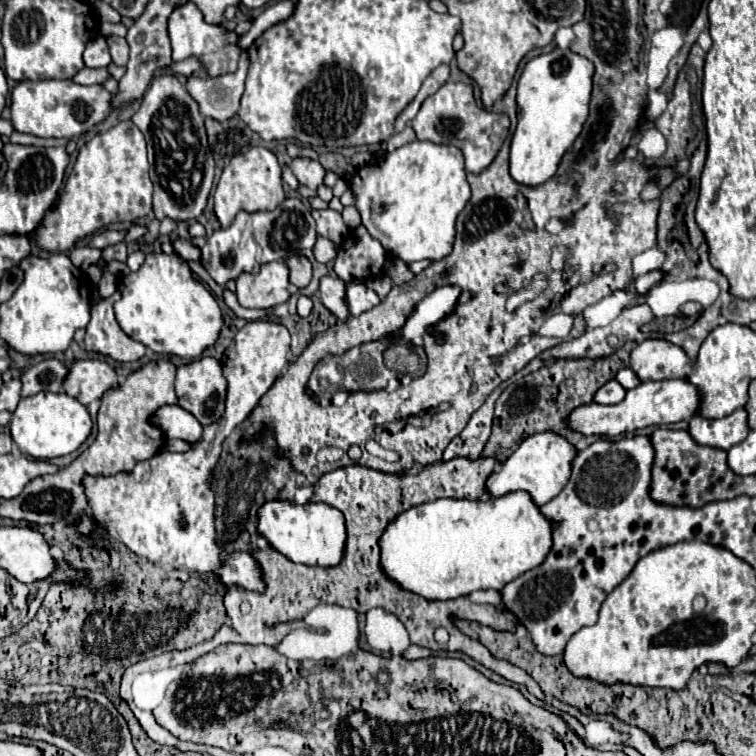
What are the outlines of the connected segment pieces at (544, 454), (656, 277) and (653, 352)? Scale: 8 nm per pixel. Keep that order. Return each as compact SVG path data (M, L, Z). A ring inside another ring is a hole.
M542 432L542 434L528 436L518 446L518 450L498 470L494 470L488 476L486 490L492 498L504 496L508 492L516 492L516 490L524 490L530 494L530 498L536 506L544 506L554 496L558 496L560 490L566 486L566 482L570 478L570 464L574 460L574 456L576 456L574 446L554 432Z
M662 270L646 272L646 274L642 274L642 276L638 276L638 278L634 280L634 292L640 294L640 296L644 296L644 294L646 294L652 286L656 286L662 278L664 278L664 272L662 272Z
M668 340L640 342L630 354L630 368L642 382L686 378L692 372L692 364L684 350Z

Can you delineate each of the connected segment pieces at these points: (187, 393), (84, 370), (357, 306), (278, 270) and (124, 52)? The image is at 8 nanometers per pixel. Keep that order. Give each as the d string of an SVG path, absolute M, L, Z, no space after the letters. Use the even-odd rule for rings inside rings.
M200 358L196 362L190 362L186 366L178 368L176 374L176 394L178 394L178 404L194 414L194 418L202 426L210 426L212 422L218 422L224 414L224 402L226 402L226 378L222 376L222 366L214 358Z
M102 360L74 362L64 380L64 392L84 406L88 406L94 400L100 400L102 394L108 392L108 388L116 386L118 386L116 370Z
M346 294L346 302L350 306L350 314L360 316L378 306L382 300L378 294Z
M268 262L258 274L242 274L236 280L236 296L244 308L274 308L290 298L288 266Z
M108 38L108 46L110 46L110 54L112 54L112 62L116 66L126 66L128 62L128 44L126 38Z

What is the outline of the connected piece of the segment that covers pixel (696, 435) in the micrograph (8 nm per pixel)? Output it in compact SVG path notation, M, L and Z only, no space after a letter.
M740 408L722 420L704 420L694 416L688 422L688 432L700 446L730 450L734 444L740 444L750 430L746 424L746 410Z

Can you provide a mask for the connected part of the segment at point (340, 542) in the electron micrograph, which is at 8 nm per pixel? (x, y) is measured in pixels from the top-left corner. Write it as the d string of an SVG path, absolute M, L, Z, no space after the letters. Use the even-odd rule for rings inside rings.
M268 500L258 510L258 532L270 542L274 550L292 562L308 566L336 566L342 560L346 526L340 510L324 502L294 504L288 500Z

